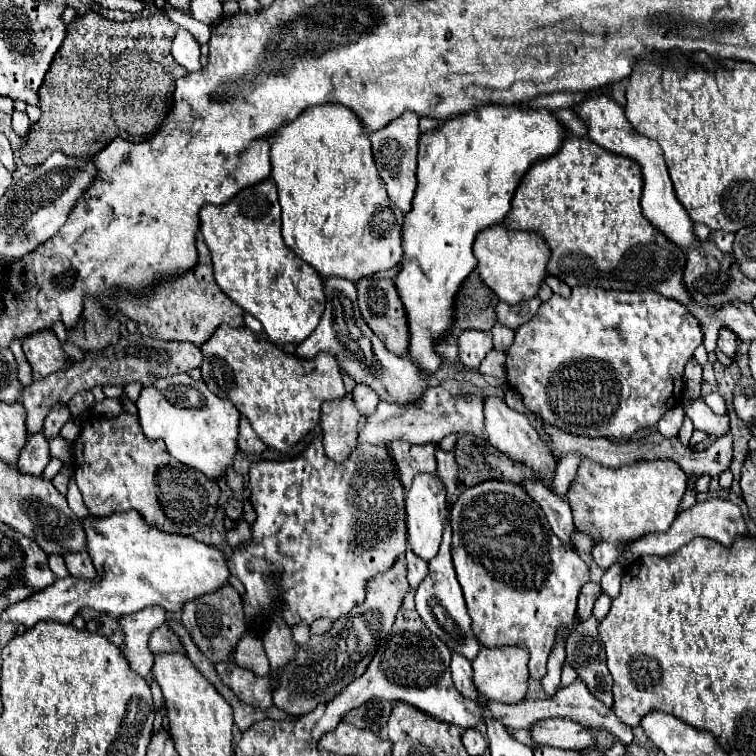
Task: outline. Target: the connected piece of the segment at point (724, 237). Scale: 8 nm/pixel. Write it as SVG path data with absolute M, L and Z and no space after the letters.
M712 231L710 237L712 237L712 243L714 243L720 251L726 251L726 253L732 251L734 233L726 233L726 231Z

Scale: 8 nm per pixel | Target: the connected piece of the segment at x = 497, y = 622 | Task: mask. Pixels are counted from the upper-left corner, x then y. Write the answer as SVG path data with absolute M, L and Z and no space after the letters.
M484 481L468 487L452 505L452 561L480 645L526 647L530 653L530 679L542 679L546 675L548 655L556 645L556 633L570 629L576 621L576 599L582 585L590 579L586 563L572 547L556 539L544 511L524 487L504 481Z

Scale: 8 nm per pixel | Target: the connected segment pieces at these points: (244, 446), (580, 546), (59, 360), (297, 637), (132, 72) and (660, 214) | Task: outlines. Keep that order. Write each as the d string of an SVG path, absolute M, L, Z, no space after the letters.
M246 417L240 419L240 451L244 451L250 457L256 457L266 451L266 445L258 439L258 435L252 431Z
M576 531L576 535L574 535L574 547L576 547L576 551L580 551L580 553L590 553L590 549L592 549L592 539L588 539L588 535Z
M40 331L36 335L30 335L22 341L22 349L34 373L38 373L40 377L46 377L54 371L66 371L70 367L68 357L54 331Z
M298 623L298 625L294 625L294 629L292 629L292 637L294 637L294 641L296 641L298 645L308 643L308 635L310 635L310 627L308 627L306 623Z
M92 11L76 17L40 87L42 117L22 139L22 163L36 167L54 151L90 159L116 137L130 143L150 139L172 109L176 79L188 73L170 55L178 29L160 11L124 23L108 21Z
M610 97L586 99L582 105L576 107L576 113L584 115L584 121L586 121L588 129L590 129L588 135L596 145L600 145L600 147L604 147L604 149L608 149L608 151L612 151L616 155L628 157L628 159L632 159L632 161L636 161L640 165L642 179L644 179L642 213L652 223L652 227L658 229L660 233L664 233L674 245L678 245L682 249L688 249L688 247L696 245L698 237L694 235L694 223L692 223L690 215L684 211L682 203L676 197L676 191L674 191L674 185L670 181L666 163L662 159L660 145L654 139L648 139L648 137L642 137L640 133L636 133L632 129L632 125L628 123L626 115L624 115L624 109Z

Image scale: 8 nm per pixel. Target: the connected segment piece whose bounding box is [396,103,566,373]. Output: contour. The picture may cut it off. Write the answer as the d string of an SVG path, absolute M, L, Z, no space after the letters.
M486 103L468 113L454 115L442 121L436 129L420 135L418 149L418 189L412 201L412 211L402 227L404 257L402 271L396 277L400 299L410 321L410 357L426 371L434 373L442 359L434 355L434 341L452 329L452 299L460 283L476 269L472 245L476 235L488 227L504 223L514 191L524 173L540 159L556 155L566 137L564 123L550 109L534 109L522 105Z

